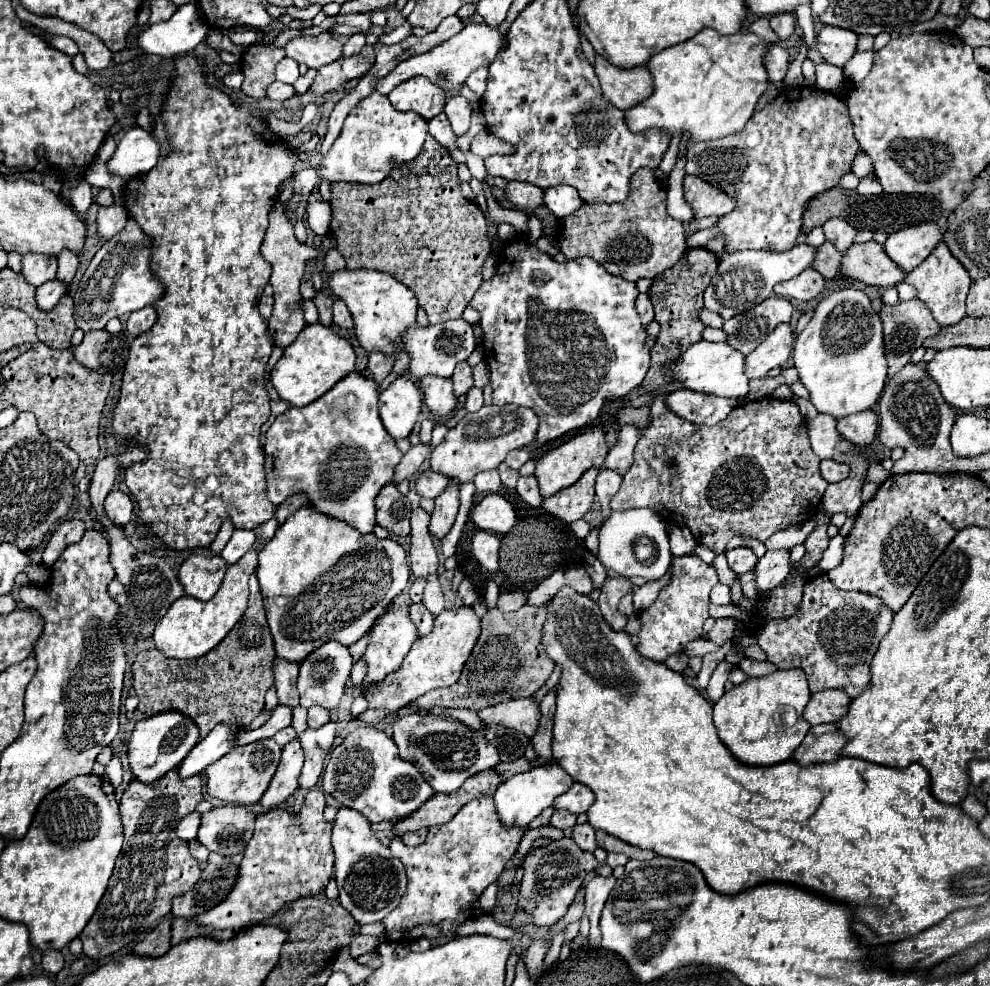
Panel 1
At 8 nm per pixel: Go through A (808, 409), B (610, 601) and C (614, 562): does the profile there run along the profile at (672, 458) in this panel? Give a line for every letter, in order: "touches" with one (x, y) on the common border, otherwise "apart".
A: touches (798, 409)
B: apart
C: touches (644, 507)

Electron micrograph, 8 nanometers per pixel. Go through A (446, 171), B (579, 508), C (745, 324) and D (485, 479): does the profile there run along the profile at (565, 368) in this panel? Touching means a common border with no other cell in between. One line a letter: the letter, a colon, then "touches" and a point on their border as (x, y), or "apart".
A: touches (475, 293)
B: apart
C: apart
D: apart

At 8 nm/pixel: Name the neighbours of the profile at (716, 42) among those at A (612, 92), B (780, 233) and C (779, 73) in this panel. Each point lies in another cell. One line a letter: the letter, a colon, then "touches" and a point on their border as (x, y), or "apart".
A: touches (651, 93)
B: touches (724, 136)
C: touches (764, 65)

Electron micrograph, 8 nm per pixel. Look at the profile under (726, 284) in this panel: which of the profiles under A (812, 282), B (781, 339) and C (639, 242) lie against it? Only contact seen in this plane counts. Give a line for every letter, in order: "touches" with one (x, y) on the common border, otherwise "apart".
A: touches (789, 279)
B: apart
C: apart

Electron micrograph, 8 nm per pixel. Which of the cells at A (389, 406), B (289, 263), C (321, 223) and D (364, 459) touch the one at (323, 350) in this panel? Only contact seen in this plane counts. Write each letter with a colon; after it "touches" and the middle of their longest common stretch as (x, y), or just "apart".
A: apart
B: touches (296, 336)
C: apart
D: touches (322, 394)

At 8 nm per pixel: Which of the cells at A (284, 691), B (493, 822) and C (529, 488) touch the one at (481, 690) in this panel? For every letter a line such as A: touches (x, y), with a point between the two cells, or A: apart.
A: apart
B: apart
C: apart

